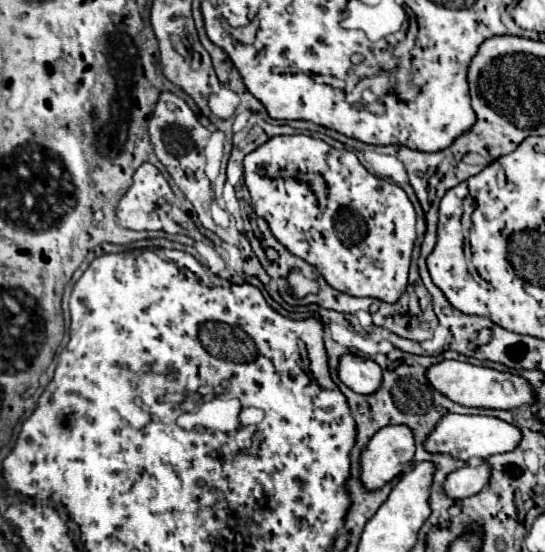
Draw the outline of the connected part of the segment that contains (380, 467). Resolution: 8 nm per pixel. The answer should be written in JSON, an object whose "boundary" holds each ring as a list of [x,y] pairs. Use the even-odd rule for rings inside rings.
{"boundary":[[[407,426],[381,428],[361,452],[361,482],[365,490],[379,490],[397,474],[409,470],[415,444]]]}

